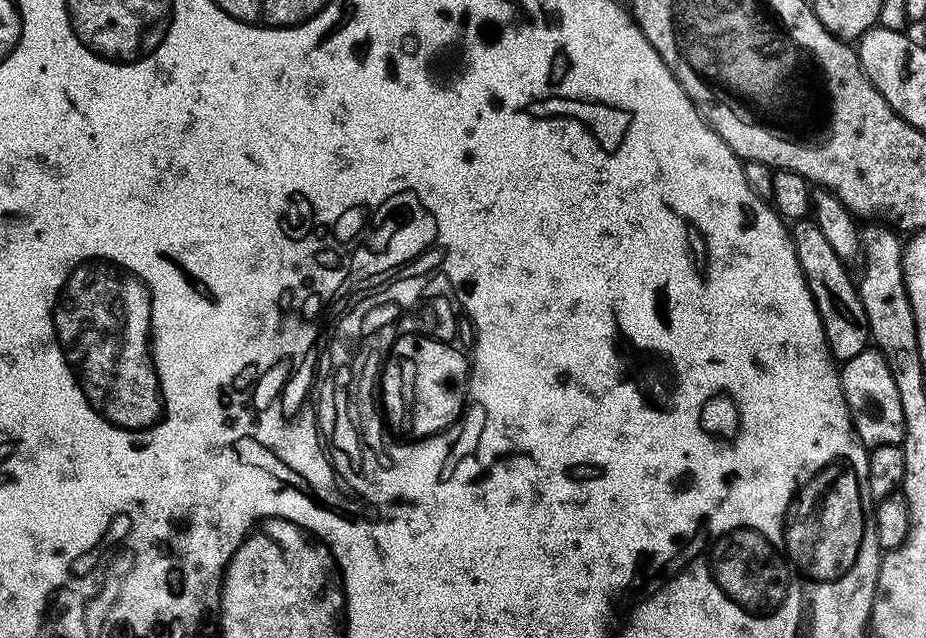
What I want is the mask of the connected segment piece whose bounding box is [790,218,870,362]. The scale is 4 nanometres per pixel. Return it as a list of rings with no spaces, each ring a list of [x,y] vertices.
[[[805,218],[795,221],[791,225],[790,235],[808,289],[822,318],[822,330],[832,359],[843,362],[850,358],[858,358],[858,354],[862,354],[864,349],[869,347],[870,333],[860,289],[854,276],[848,273],[849,265],[840,260],[838,254],[834,254],[834,249],[830,247],[830,242],[826,242],[822,230],[818,230],[815,220]]]

